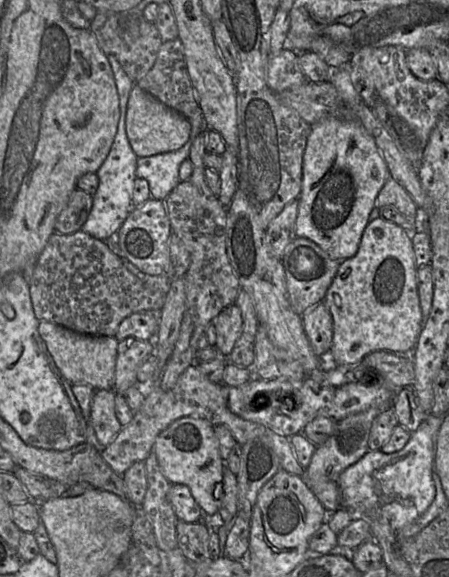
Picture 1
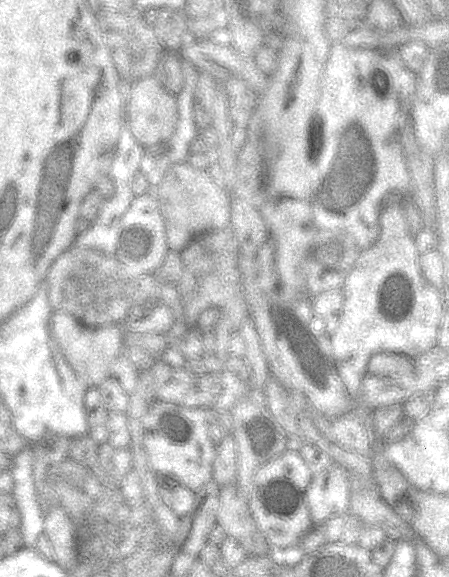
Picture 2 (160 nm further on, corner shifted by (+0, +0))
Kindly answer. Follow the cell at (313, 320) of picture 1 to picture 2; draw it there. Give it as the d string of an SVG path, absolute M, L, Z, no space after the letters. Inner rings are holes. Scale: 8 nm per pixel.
M342 288L322 292L311 299L316 319L323 321L325 332L330 336L334 333L341 320L343 300Z

